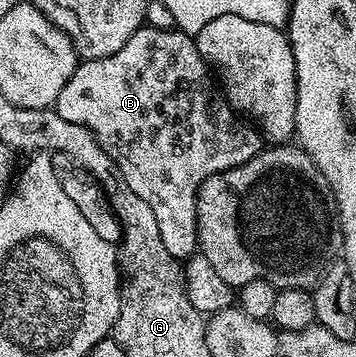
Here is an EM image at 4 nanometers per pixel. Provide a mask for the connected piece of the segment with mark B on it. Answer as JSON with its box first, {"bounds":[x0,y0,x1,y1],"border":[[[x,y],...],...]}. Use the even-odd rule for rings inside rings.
{"bounds":[54,27,262,259],"border":[[[142,27],[134,35],[130,35],[127,43],[118,47],[118,51],[114,51],[114,55],[81,60],[77,64],[74,75],[70,75],[70,79],[66,79],[66,87],[62,87],[62,91],[58,91],[58,99],[54,108],[58,115],[62,115],[62,119],[66,119],[66,123],[78,123],[94,134],[98,143],[106,151],[106,155],[110,155],[110,159],[114,159],[114,163],[118,163],[118,171],[122,171],[122,179],[126,179],[130,191],[134,191],[134,195],[138,195],[141,199],[146,199],[146,203],[150,203],[150,211],[154,211],[154,219],[158,219],[158,231],[162,231],[162,244],[165,245],[166,251],[170,251],[170,255],[174,258],[187,259],[197,252],[200,244],[198,223],[196,222],[196,200],[202,183],[206,179],[210,179],[210,175],[233,169],[254,159],[254,155],[258,155],[262,148],[262,134],[259,129],[249,124],[243,116],[238,115],[237,110],[228,104],[227,97],[218,88],[217,82],[210,72],[210,66],[198,51],[193,38],[172,27],[167,27],[168,29],[148,28]]]}

